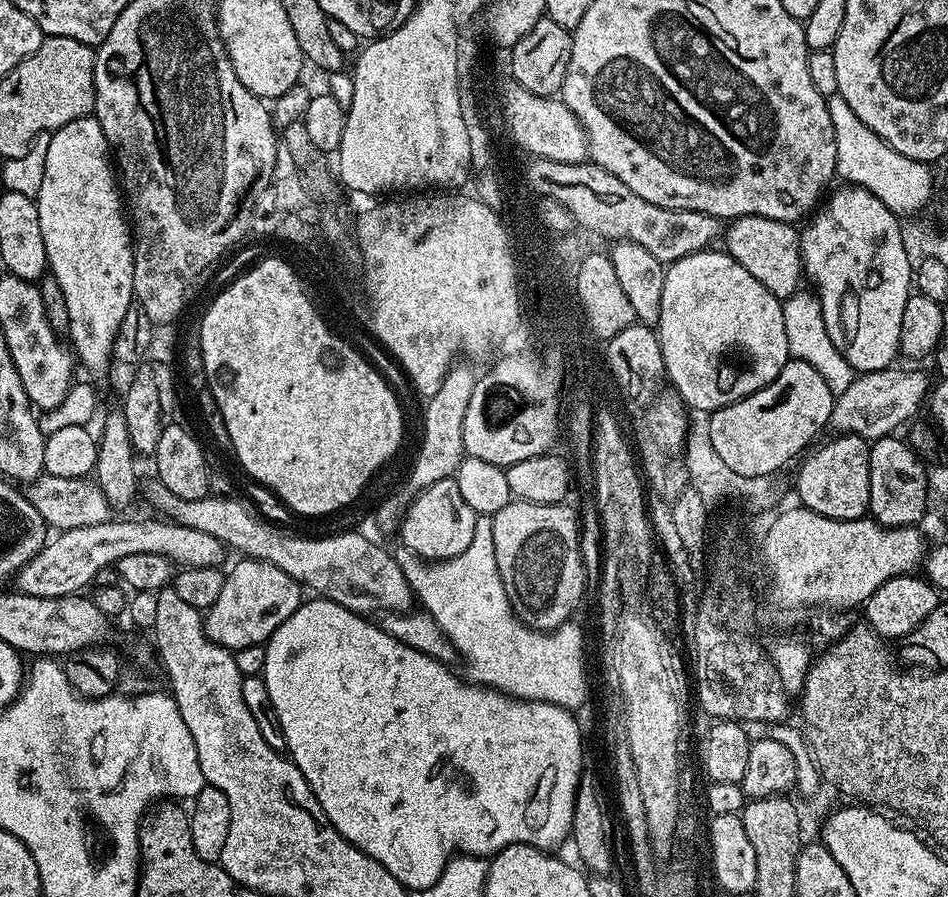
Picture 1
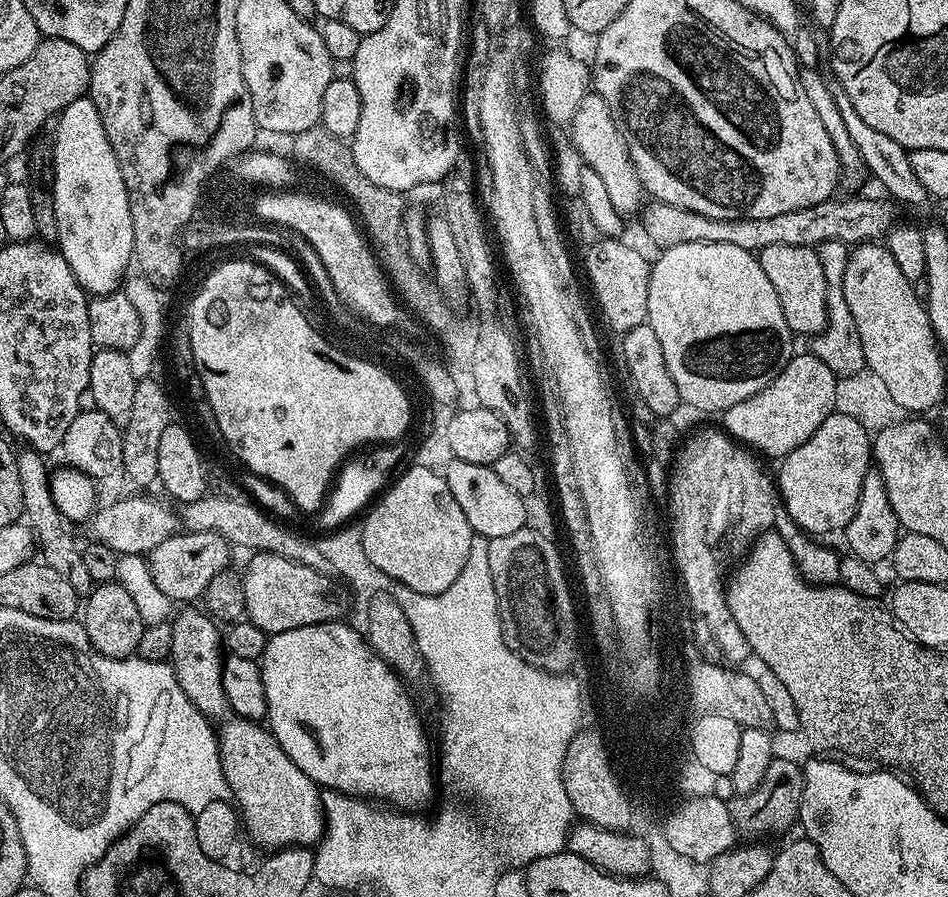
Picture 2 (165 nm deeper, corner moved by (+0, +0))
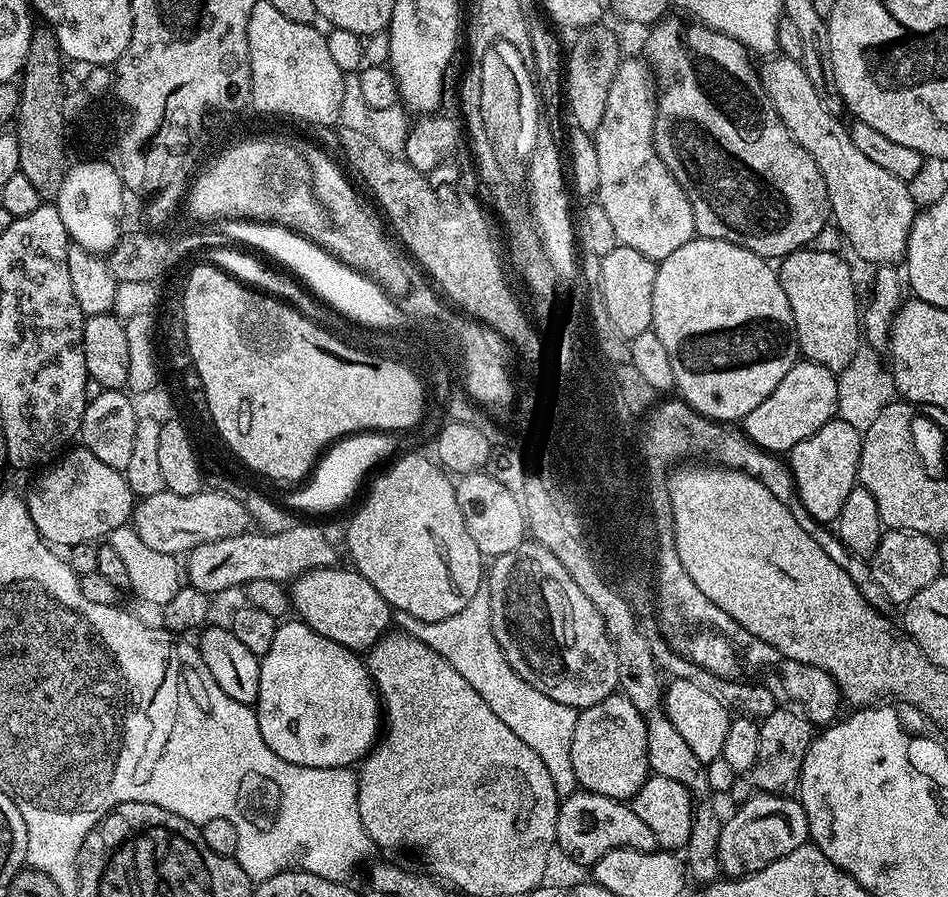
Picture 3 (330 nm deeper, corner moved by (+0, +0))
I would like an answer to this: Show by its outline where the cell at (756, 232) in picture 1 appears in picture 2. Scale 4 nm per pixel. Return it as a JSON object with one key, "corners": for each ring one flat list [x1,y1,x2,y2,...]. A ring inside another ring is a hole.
{"corners":[[766,246,759,252,758,259,762,266,762,271,766,273,766,278,770,278,770,283,774,285,774,290,778,290,778,302,782,302,782,314,786,314,786,326,797,337,809,337,823,328,826,316,825,302,825,275,821,272,821,262,816,253,816,248,806,246]]}

